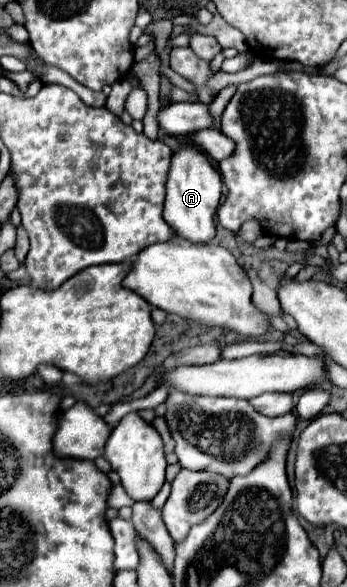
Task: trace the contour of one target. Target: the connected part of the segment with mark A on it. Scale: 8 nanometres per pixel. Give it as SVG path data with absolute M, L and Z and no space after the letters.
M185 143L181 145L169 165L167 175L167 195L163 207L163 219L175 229L177 235L193 241L193 243L207 243L215 237L215 211L221 199L221 175L211 165L205 153L201 153L195 145Z

